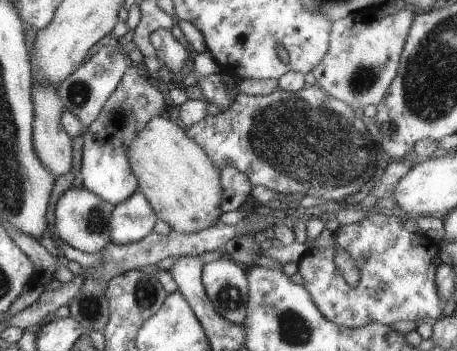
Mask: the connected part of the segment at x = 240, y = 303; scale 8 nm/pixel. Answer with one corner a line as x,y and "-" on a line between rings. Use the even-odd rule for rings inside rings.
224,258
204,263
201,283
217,313
229,323
242,324
246,314
247,278
240,265

